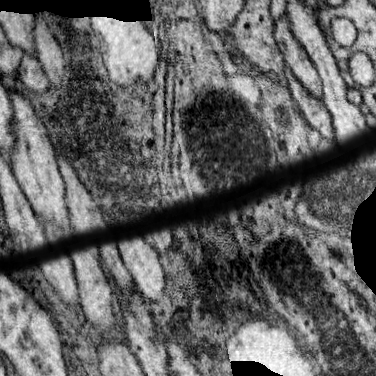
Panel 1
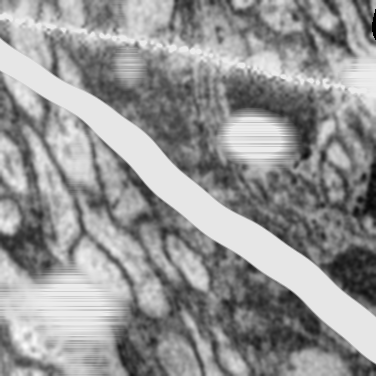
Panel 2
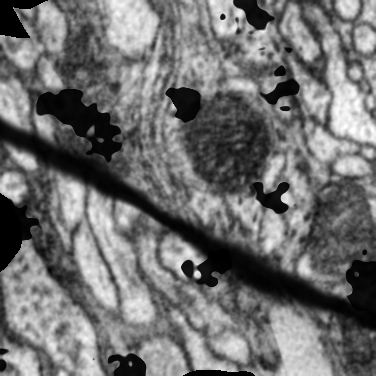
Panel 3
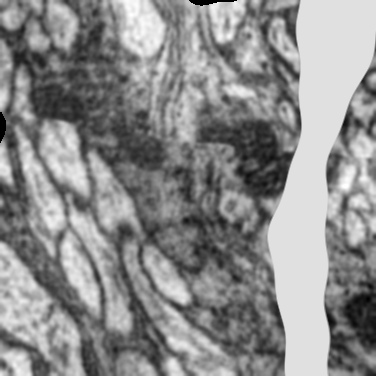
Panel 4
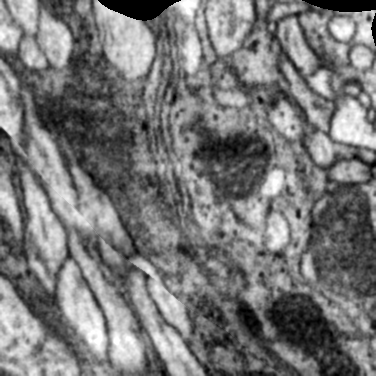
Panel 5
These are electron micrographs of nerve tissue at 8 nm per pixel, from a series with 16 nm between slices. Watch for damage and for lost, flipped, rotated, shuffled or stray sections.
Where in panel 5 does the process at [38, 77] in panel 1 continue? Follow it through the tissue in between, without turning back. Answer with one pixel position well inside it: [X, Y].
[32, 57]

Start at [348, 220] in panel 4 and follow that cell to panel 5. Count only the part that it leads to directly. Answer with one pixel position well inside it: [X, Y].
[276, 232]

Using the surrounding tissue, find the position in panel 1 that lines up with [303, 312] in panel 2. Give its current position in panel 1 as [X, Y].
[252, 280]

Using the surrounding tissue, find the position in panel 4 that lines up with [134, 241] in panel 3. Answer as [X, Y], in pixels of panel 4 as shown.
[118, 241]

